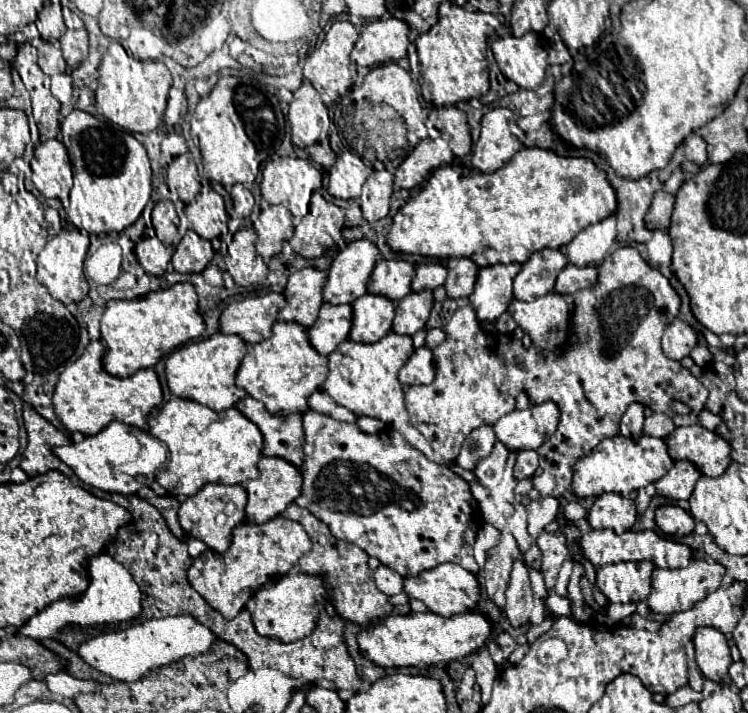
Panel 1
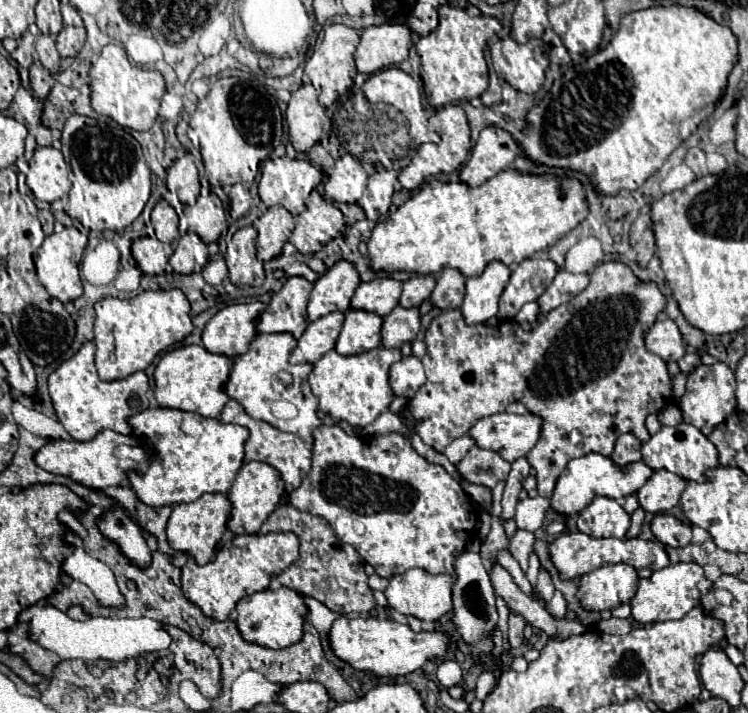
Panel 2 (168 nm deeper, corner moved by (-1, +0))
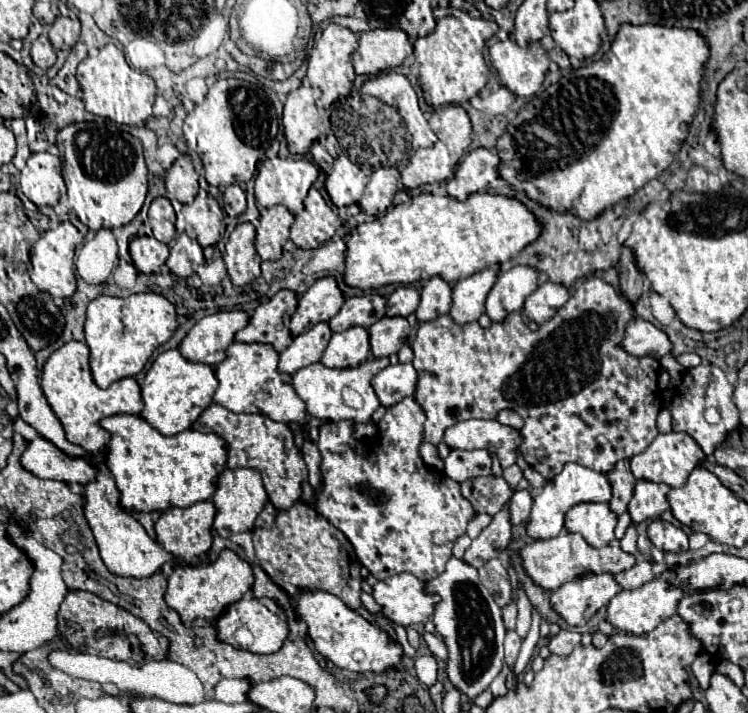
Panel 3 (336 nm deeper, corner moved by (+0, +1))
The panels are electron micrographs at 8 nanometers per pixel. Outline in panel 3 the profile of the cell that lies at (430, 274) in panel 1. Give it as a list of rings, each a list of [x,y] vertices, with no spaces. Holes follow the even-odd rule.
[[[399,286],[391,296],[387,296],[387,308],[385,316],[403,316],[407,318],[409,314],[415,312],[419,302],[419,292],[411,286]]]

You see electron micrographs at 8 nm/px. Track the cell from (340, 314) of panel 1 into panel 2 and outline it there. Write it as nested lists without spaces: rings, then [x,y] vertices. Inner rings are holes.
[[[340,311],[328,313],[312,321],[304,331],[304,335],[298,339],[290,363],[316,363],[322,355],[332,351],[342,331],[342,323],[344,323],[344,313]]]

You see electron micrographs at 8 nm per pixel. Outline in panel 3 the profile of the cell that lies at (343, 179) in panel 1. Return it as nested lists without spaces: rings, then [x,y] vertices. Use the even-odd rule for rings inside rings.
[[[339,156],[331,174],[327,176],[325,188],[331,196],[331,202],[341,208],[357,204],[365,190],[365,184],[367,176],[359,170],[359,166],[355,166],[347,156]]]

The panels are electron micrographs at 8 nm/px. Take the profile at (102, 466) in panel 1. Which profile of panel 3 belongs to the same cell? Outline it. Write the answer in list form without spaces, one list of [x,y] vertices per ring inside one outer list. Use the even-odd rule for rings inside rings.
[[[35,438],[27,444],[21,464],[25,470],[35,474],[43,480],[59,480],[59,482],[93,482],[93,462],[103,460],[103,450],[97,456],[89,456],[89,462],[85,458],[65,458],[57,446],[53,446],[45,438]]]

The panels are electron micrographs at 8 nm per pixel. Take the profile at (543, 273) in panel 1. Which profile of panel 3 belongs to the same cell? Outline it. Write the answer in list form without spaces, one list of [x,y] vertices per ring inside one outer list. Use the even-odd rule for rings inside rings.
[[[515,266],[499,274],[485,300],[485,314],[491,322],[501,322],[509,312],[521,310],[525,298],[537,288],[537,280],[537,270],[529,270],[529,266]]]

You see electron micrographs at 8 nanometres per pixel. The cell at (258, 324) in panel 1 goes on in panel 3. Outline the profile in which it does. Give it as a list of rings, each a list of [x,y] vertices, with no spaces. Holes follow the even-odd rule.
[[[241,310],[217,312],[201,318],[181,340],[179,352],[189,362],[215,366],[225,360],[225,348],[233,342],[237,330],[247,326],[249,316]]]

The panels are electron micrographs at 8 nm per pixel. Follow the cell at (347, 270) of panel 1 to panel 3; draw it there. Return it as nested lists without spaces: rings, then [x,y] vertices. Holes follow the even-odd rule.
[[[319,278],[301,298],[295,314],[291,316],[291,336],[311,330],[319,322],[329,322],[343,306],[343,294],[335,278]]]

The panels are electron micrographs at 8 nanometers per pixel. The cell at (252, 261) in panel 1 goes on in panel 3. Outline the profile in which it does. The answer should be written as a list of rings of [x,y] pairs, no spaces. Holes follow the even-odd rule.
[[[239,224],[225,244],[225,266],[235,286],[245,286],[261,276],[261,258],[255,250],[255,226]]]

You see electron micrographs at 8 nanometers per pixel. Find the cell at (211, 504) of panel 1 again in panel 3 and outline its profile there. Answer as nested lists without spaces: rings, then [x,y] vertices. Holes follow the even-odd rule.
[[[209,500],[197,502],[197,504],[189,506],[189,508],[169,508],[155,522],[157,542],[167,552],[171,552],[173,556],[181,558],[187,566],[203,566],[205,560],[207,560],[207,552],[211,548],[211,540],[213,540],[211,524],[213,524],[215,514],[217,514],[217,510]]]

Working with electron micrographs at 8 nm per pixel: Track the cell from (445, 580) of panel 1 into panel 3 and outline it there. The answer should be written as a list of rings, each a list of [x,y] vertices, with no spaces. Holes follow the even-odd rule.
[[[395,574],[379,580],[373,586],[373,598],[387,620],[405,628],[423,624],[437,604],[437,594],[425,594],[425,582],[413,578],[413,574]]]

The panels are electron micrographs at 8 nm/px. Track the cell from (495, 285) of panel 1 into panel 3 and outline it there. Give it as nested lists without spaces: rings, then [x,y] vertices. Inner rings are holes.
[[[481,270],[465,280],[459,280],[453,284],[451,290],[451,312],[449,316],[457,324],[475,322],[485,312],[485,294],[493,288],[493,282],[497,280],[495,270]]]

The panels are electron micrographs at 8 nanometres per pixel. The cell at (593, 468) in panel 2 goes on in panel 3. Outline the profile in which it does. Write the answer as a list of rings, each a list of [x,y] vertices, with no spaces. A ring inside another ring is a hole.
[[[569,462],[569,464],[565,464],[561,474],[557,474],[553,480],[549,480],[547,486],[539,494],[533,496],[533,506],[531,506],[531,514],[529,514],[529,522],[527,522],[527,534],[533,540],[555,538],[561,532],[563,518],[571,506],[583,504],[583,502],[609,502],[609,498],[611,498],[609,482],[603,474],[597,474],[595,470],[589,470],[575,462]]]

